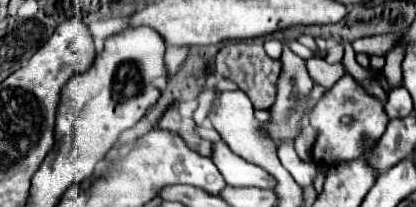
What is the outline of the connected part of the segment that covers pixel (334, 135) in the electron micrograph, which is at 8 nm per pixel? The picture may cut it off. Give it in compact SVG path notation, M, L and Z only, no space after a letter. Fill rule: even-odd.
M348 73L336 81L332 89L324 93L314 111L310 113L310 125L316 129L316 141L312 145L312 159L320 167L332 167L342 161L358 159L370 145L374 145L382 133L386 131L390 117L384 111L384 105L370 97ZM342 117L350 117L352 121L346 125Z

